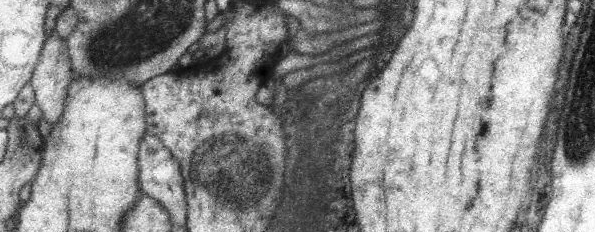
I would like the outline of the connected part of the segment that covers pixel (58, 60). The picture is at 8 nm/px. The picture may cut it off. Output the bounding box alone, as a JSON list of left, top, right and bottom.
[30,29,74,127]

